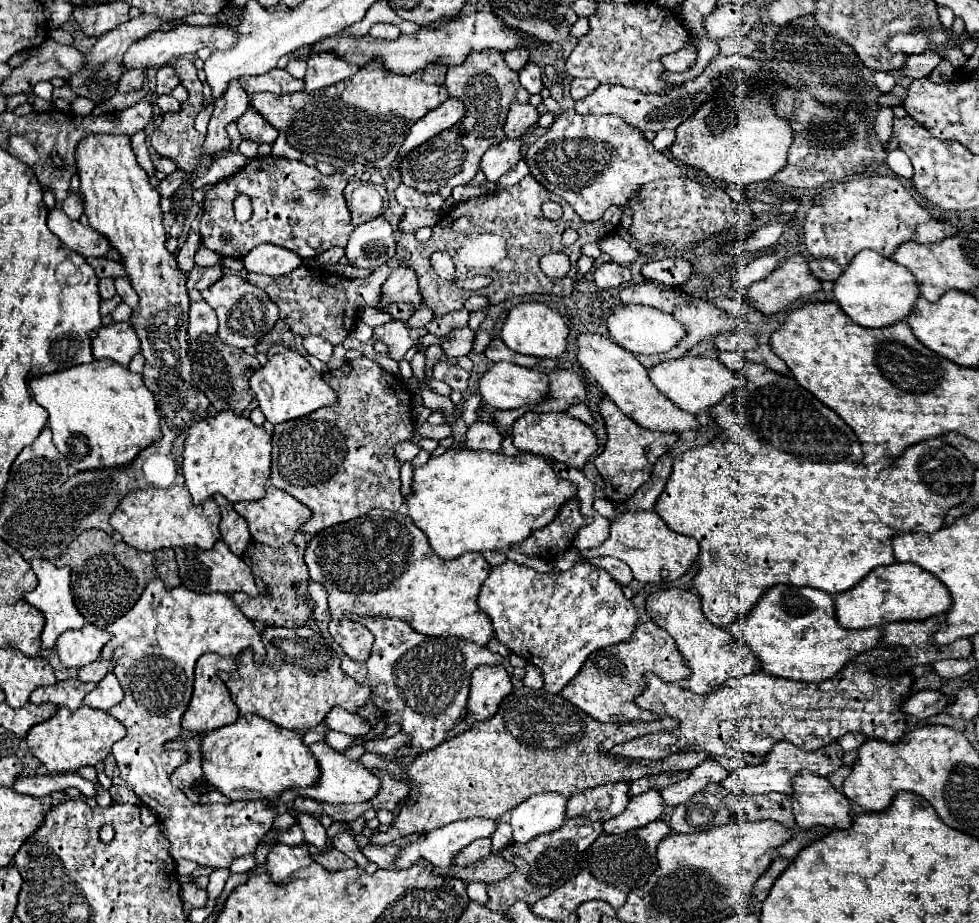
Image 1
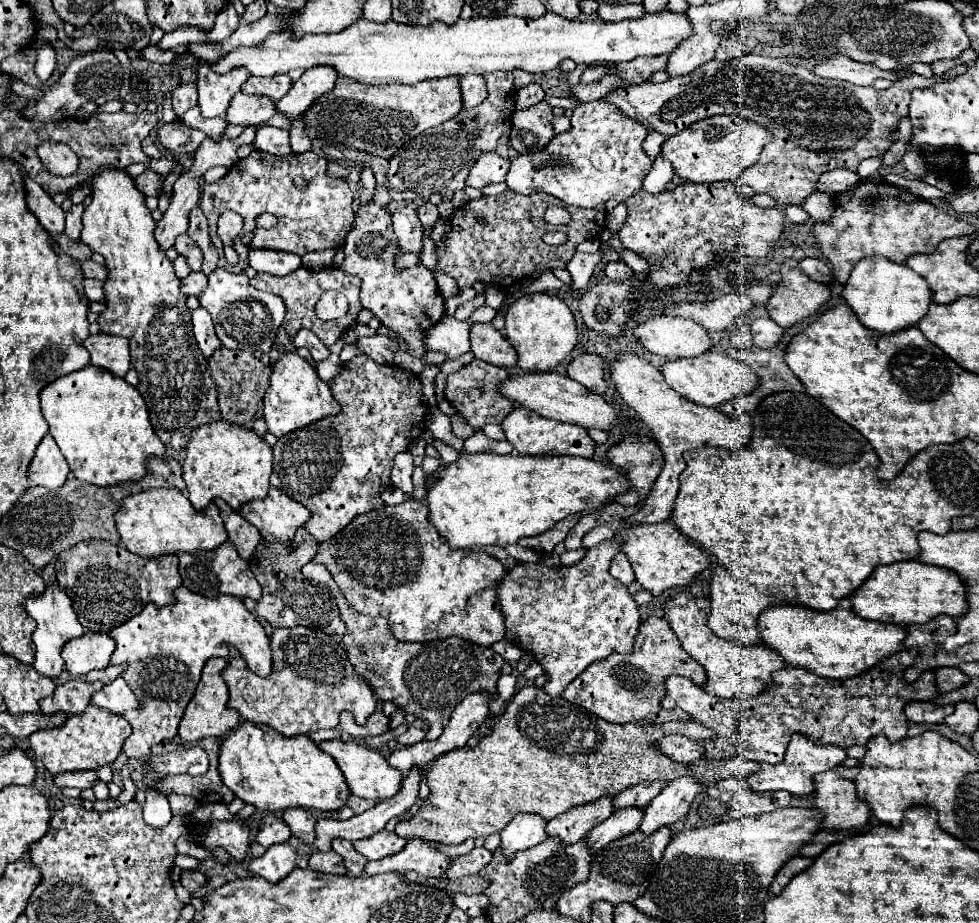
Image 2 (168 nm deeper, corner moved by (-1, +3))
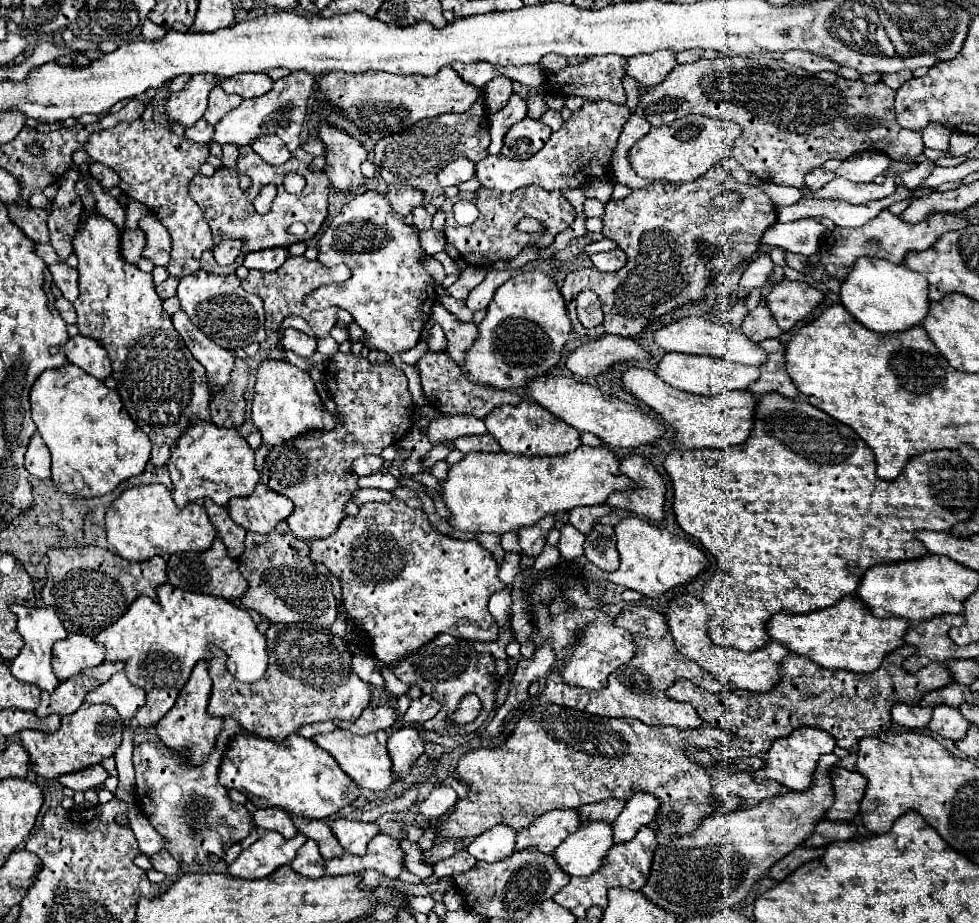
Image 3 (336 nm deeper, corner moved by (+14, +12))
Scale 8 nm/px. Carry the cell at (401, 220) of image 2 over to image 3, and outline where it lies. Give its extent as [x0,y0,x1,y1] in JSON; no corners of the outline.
[385,186,425,216]

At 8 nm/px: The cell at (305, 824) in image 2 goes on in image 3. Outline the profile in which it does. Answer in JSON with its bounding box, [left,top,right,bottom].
[253,808,297,838]

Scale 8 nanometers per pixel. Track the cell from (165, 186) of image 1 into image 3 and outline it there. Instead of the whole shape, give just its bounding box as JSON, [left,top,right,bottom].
[89,162,121,188]

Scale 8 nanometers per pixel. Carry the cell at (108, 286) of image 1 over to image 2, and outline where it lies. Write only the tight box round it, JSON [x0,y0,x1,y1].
[84,279,104,301]

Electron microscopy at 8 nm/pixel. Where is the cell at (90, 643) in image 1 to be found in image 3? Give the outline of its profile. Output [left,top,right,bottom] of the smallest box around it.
[53,634,105,680]

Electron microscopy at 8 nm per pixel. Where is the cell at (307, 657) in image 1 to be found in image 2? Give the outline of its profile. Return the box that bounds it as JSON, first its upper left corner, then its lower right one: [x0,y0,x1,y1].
[222,627,376,737]

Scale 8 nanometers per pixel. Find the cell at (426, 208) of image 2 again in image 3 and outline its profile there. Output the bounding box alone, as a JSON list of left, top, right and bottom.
[413,206,431,230]

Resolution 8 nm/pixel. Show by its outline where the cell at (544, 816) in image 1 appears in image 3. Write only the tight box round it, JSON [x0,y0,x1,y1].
[467,824,517,862]

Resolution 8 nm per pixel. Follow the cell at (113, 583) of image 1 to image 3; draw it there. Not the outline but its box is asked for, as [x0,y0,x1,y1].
[41,546,167,638]

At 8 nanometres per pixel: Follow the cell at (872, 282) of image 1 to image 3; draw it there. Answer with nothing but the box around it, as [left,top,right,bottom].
[839,258,929,334]

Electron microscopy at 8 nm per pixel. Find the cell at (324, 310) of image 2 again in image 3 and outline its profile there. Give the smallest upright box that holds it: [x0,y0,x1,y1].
[305,190,437,354]

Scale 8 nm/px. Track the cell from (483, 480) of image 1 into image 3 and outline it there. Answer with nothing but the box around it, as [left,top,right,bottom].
[439,446,633,534]

